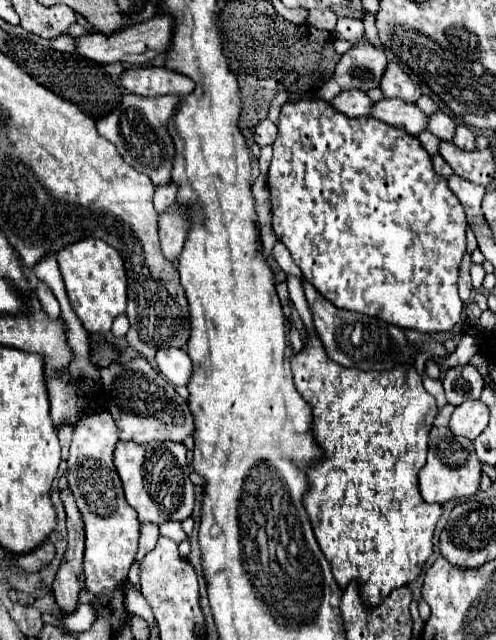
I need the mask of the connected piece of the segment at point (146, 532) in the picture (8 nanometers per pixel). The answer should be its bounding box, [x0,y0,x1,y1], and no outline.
[135,523,159,561]

